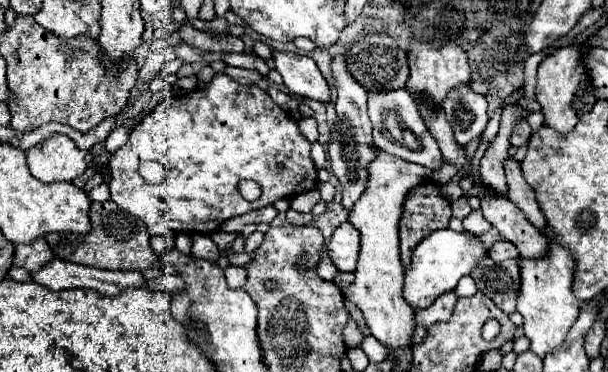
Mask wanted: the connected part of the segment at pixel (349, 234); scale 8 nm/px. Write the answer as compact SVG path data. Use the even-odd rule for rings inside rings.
M342 223L330 243L326 245L328 255L332 257L334 265L340 271L354 271L356 269L356 259L358 259L358 251L360 251L360 235L358 229L352 223Z

